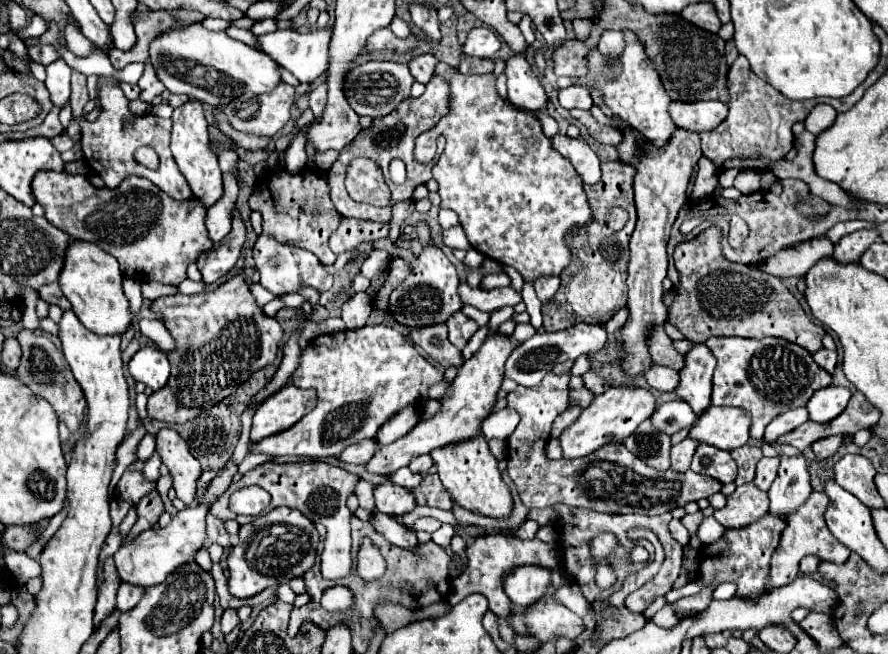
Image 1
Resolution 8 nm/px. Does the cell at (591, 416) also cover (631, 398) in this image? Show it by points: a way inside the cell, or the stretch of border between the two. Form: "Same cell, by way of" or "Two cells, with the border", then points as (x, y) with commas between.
Same cell, by way of (619, 408)

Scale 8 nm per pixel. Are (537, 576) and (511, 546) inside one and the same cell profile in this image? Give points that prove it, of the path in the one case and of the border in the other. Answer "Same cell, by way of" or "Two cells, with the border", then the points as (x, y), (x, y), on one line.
Two cells, with the border (511, 606), (510, 598), (505, 596), (505, 591), (501, 584), (504, 575), (508, 571), (512, 571), (512, 569), (522, 565), (540, 566), (552, 570)

